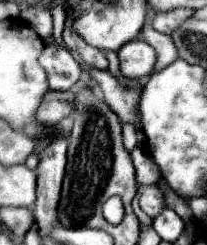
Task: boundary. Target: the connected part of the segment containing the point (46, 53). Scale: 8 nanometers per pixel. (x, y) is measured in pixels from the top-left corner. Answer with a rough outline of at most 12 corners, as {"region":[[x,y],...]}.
{"region":[[56,45],[44,47],[40,65],[54,91],[80,79],[80,65]]}

